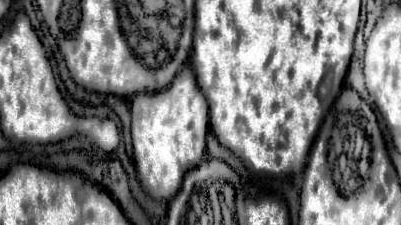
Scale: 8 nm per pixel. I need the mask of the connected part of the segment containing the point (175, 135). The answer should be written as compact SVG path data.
M182 67L176 79L154 93L138 93L132 97L132 145L134 161L144 191L154 199L170 201L184 173L202 161L208 133L208 103L196 83L192 67Z

